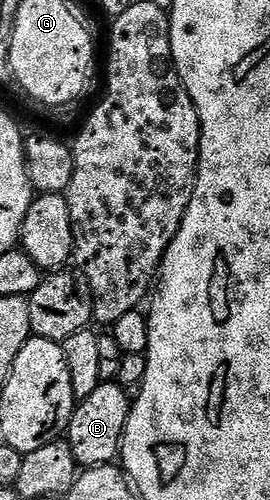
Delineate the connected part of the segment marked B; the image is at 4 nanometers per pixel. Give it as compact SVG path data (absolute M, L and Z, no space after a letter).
M115 381L100 383L93 395L76 404L65 434L65 440L75 456L76 466L92 469L98 465L112 464L119 457L119 447L123 444L123 432L132 404L128 390Z

